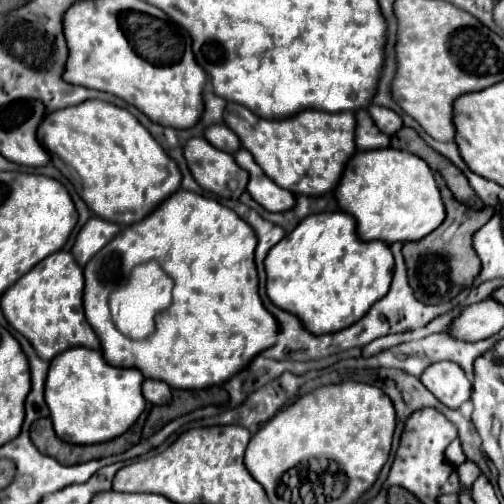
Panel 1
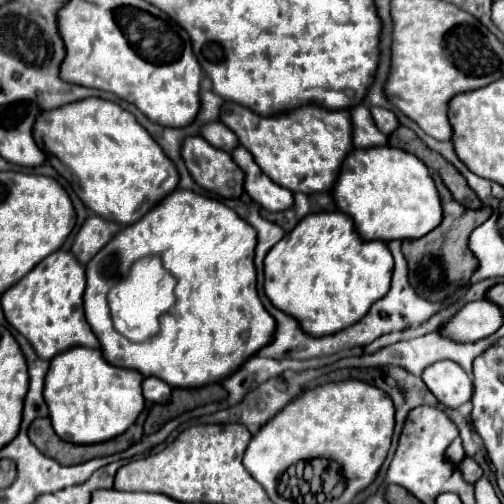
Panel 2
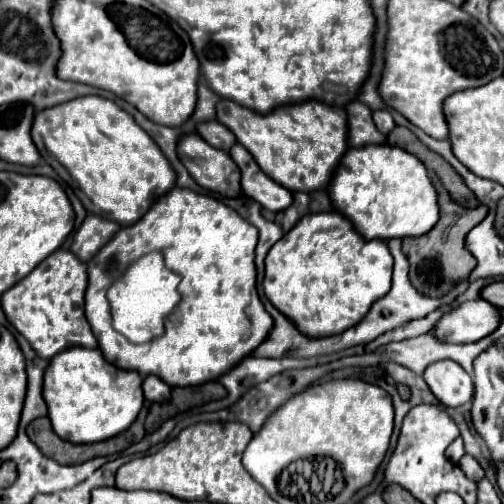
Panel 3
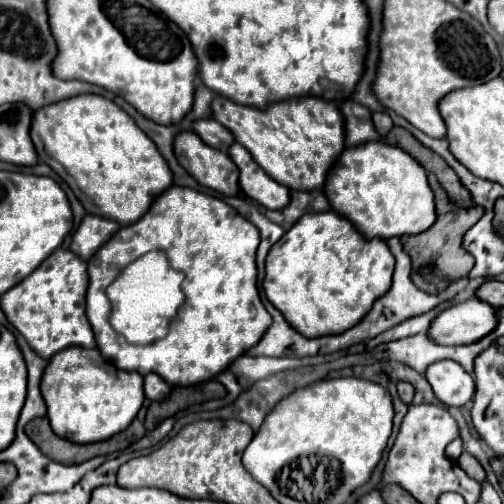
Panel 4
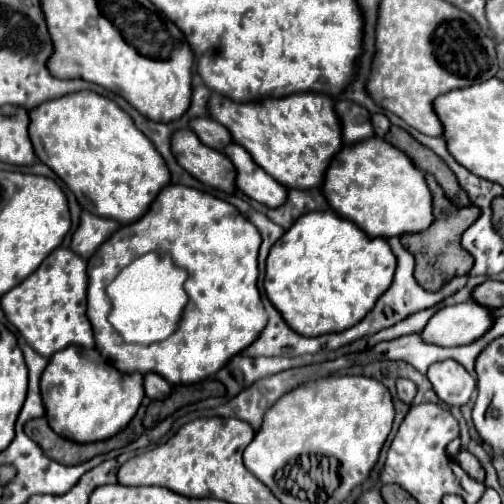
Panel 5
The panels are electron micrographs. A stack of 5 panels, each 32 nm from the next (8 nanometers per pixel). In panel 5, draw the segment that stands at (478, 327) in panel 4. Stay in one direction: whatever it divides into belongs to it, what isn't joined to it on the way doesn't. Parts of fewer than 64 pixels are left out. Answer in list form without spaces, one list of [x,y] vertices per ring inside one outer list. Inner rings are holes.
[[[468,300],[438,310],[426,324],[424,340],[440,346],[462,346],[482,338],[492,328],[494,316],[484,304]]]

